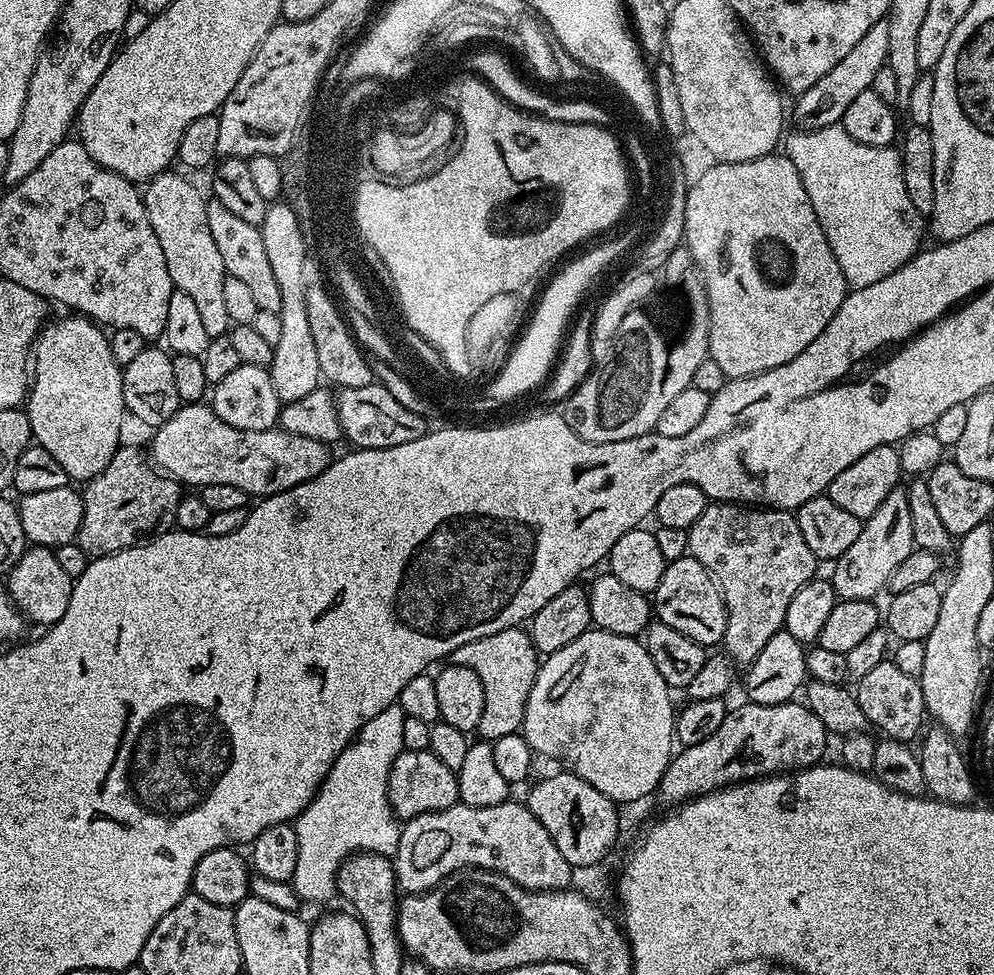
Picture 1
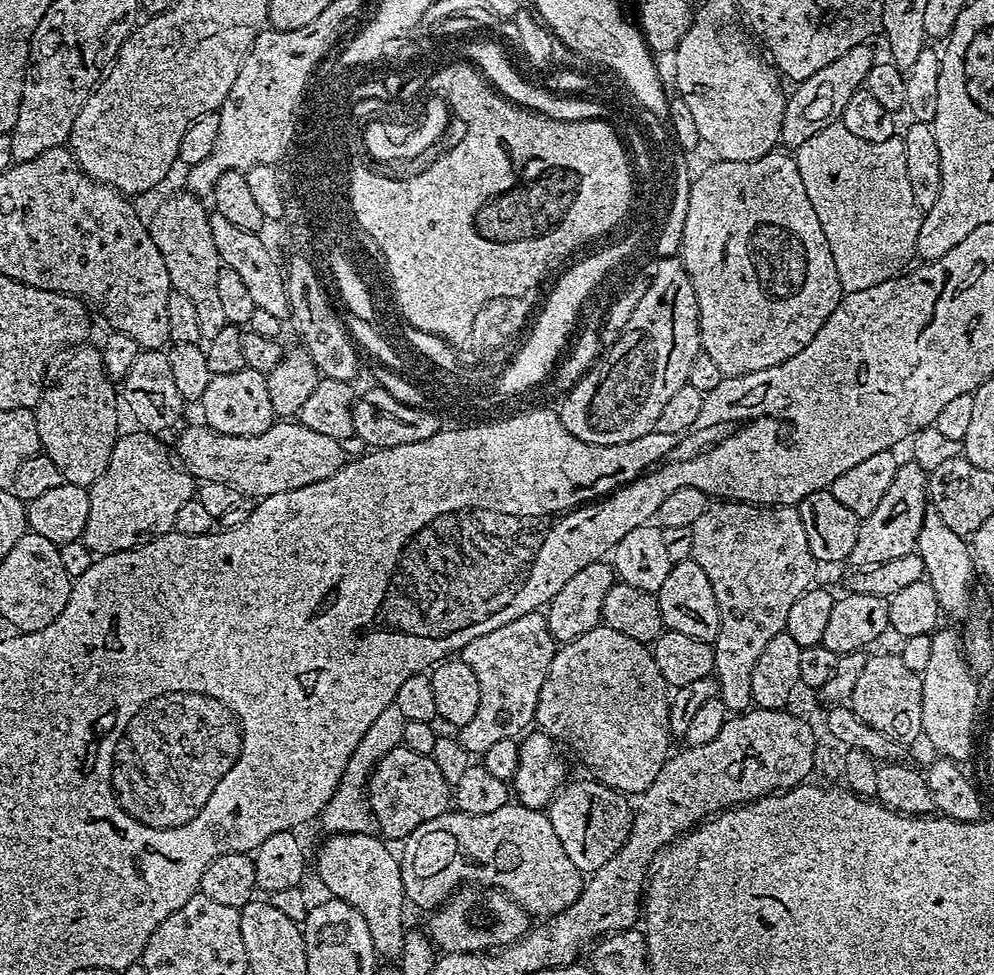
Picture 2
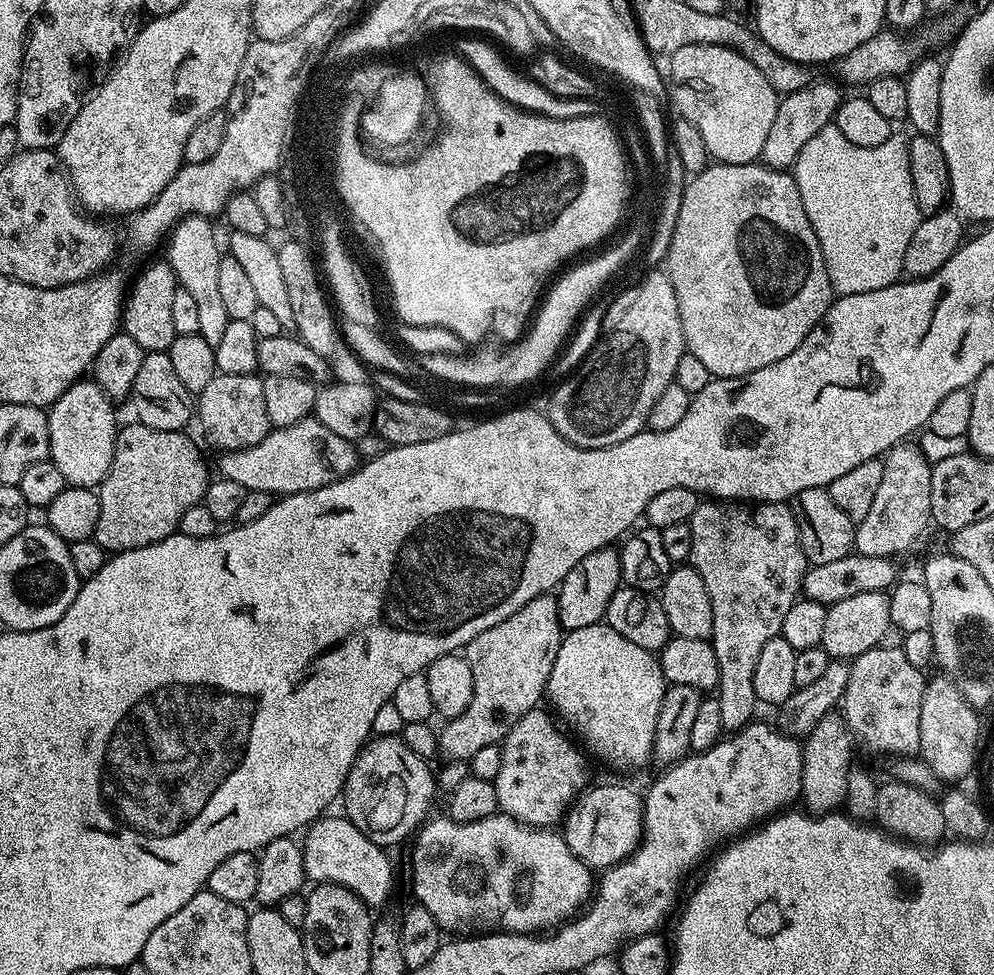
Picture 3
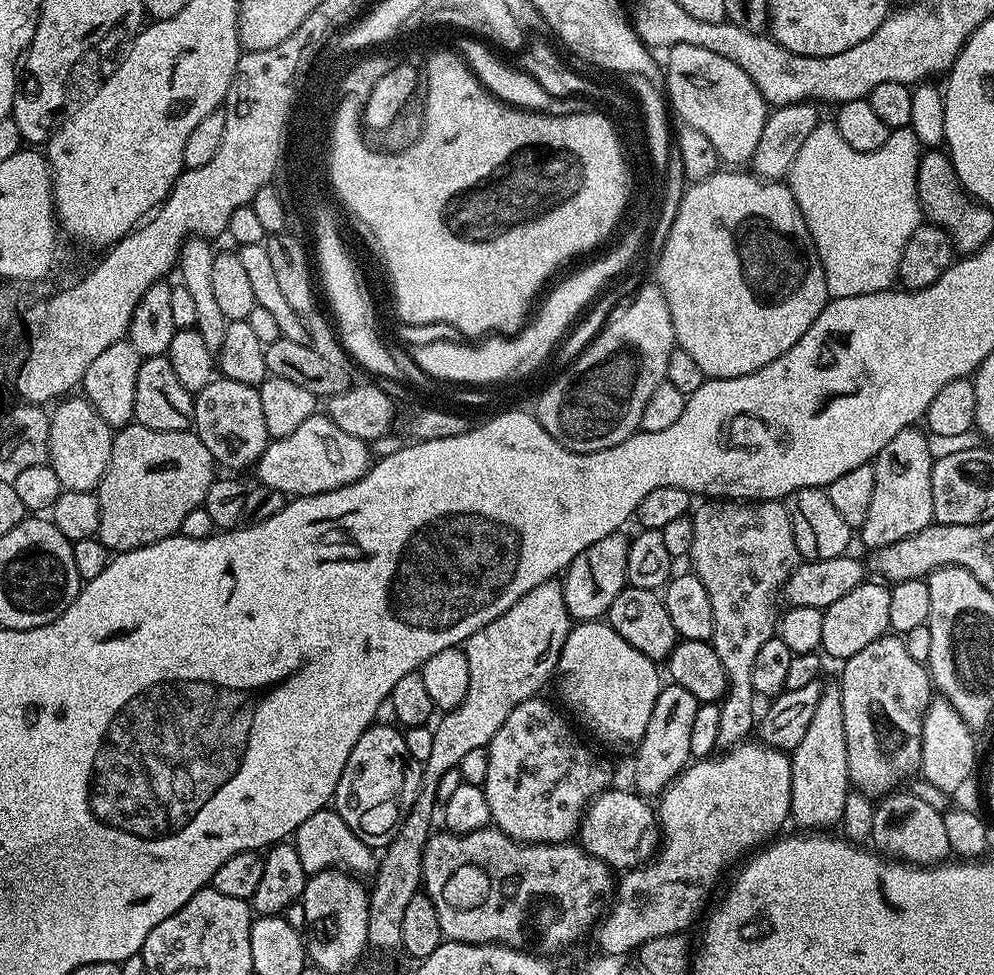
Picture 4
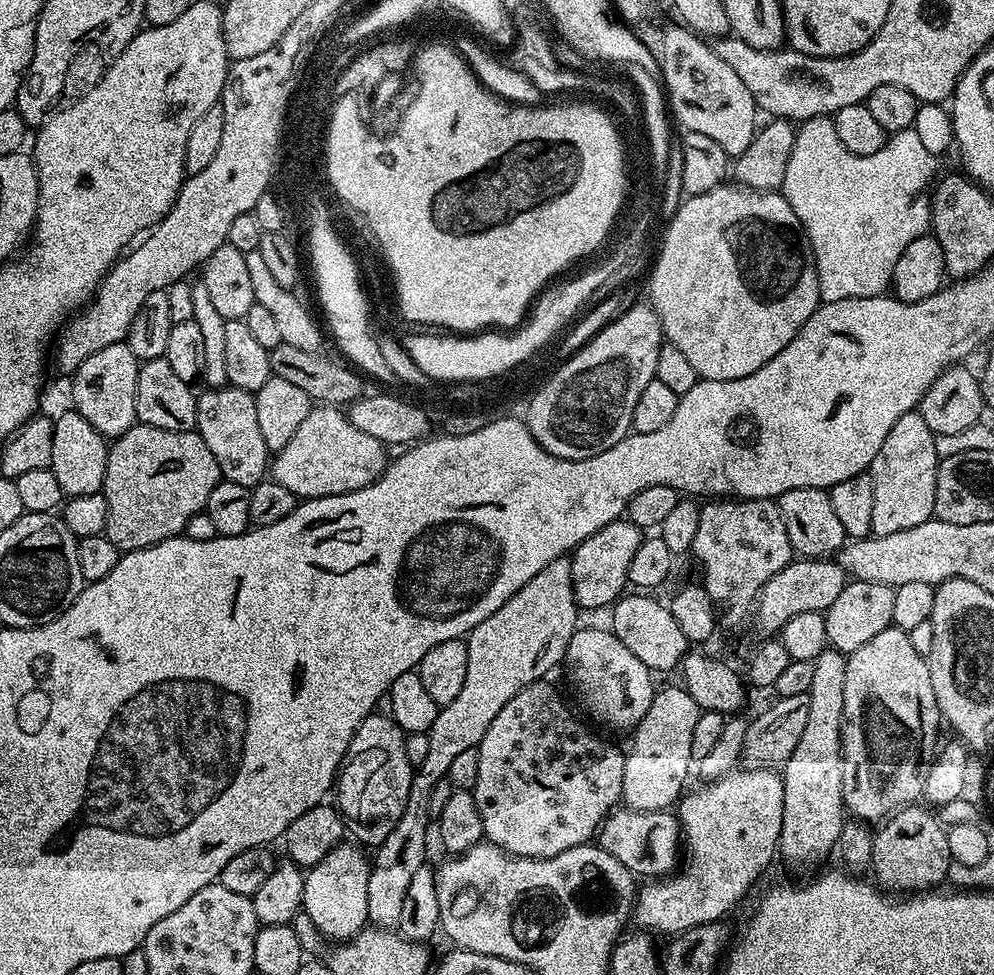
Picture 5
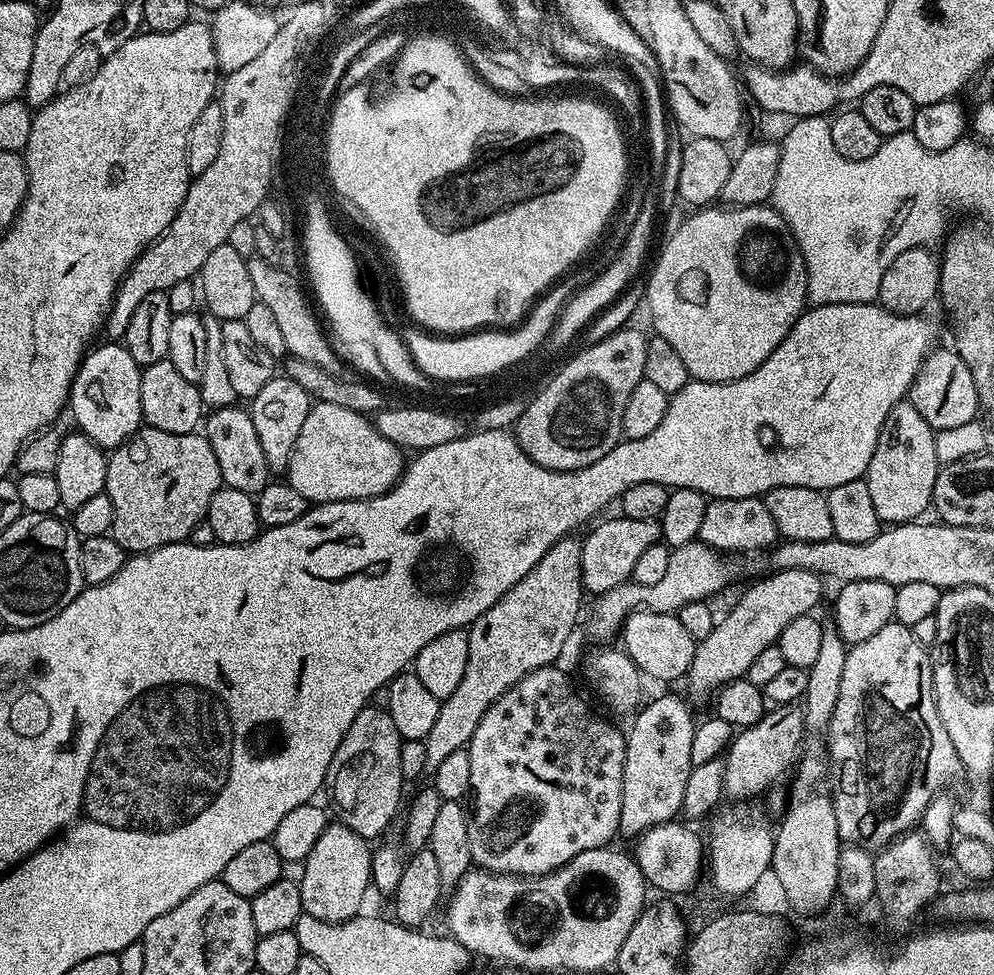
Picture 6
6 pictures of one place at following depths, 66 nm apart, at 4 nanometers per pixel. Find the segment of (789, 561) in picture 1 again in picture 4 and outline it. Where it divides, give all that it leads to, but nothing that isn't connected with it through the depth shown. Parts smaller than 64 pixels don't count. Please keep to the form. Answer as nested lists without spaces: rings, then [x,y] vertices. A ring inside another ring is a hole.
[[[706,500],[703,501],[702,503],[699,503],[696,507],[695,510],[693,511],[692,514],[692,525],[694,526],[694,535],[693,535],[693,545],[691,546],[691,550],[688,555],[688,560],[689,562],[692,562],[691,569],[693,570],[693,573],[699,578],[699,580],[702,582],[704,587],[706,588],[706,592],[710,594],[710,610],[714,614],[714,630],[712,631],[712,638],[711,638],[711,643],[714,646],[714,650],[718,654],[718,662],[722,662],[722,670],[726,674],[726,682],[728,683],[728,688],[727,690],[724,691],[722,699],[719,701],[719,706],[720,706],[720,721],[718,725],[718,745],[721,749],[727,750],[732,747],[734,747],[736,744],[742,744],[745,743],[753,735],[752,732],[752,727],[755,726],[757,727],[758,724],[758,716],[756,720],[756,703],[758,703],[758,697],[756,695],[756,691],[754,690],[754,681],[753,681],[753,671],[754,671],[754,661],[756,659],[756,655],[758,655],[758,650],[762,650],[762,645],[766,642],[770,642],[770,638],[772,636],[777,635],[778,632],[778,611],[776,612],[776,596],[778,600],[778,595],[780,592],[780,589],[784,586],[784,584],[787,583],[787,580],[789,577],[792,576],[792,573],[798,563],[800,562],[800,557],[798,555],[798,550],[795,542],[795,536],[793,534],[793,526],[790,518],[790,513],[788,513],[787,510],[787,505],[785,503],[782,503],[779,500],[764,500],[764,501],[729,501],[729,500]]]

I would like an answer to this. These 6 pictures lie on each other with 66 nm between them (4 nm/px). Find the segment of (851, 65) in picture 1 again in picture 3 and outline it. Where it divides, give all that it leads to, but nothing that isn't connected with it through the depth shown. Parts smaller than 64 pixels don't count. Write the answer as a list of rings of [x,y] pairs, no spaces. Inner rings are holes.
[[[816,80],[799,88],[797,92],[789,92],[777,103],[776,113],[774,114],[774,122],[770,125],[770,134],[766,134],[766,146],[762,146],[760,151],[760,160],[767,164],[770,168],[779,168],[788,170],[793,167],[798,158],[798,154],[802,154],[802,146],[806,146],[806,142],[810,142],[810,138],[814,138],[814,134],[818,134],[818,130],[829,127],[835,121],[836,111],[842,99],[840,88],[832,80]]]

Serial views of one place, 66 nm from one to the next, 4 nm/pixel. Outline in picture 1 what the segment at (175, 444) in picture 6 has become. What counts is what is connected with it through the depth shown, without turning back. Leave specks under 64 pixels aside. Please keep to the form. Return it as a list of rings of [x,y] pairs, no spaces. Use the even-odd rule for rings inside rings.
[[[121,446],[117,448],[114,458],[110,458],[106,470],[87,481],[85,488],[88,489],[82,492],[82,526],[75,543],[90,558],[109,556],[143,544],[163,532],[173,531],[182,495],[181,485],[171,476],[157,471],[145,453],[144,456],[136,448]]]

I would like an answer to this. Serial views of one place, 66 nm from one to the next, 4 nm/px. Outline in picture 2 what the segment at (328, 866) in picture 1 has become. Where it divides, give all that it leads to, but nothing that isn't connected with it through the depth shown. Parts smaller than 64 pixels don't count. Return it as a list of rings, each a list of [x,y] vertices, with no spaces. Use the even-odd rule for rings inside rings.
[[[394,703],[386,706],[386,710],[382,710],[382,714],[374,718],[374,722],[370,722],[370,730],[366,730],[366,734],[362,734],[362,742],[354,746],[354,754],[350,754],[350,762],[346,762],[346,770],[330,802],[318,817],[318,824],[325,828],[325,833],[366,832],[373,827],[372,811],[368,805],[368,780],[376,769],[377,762],[386,754],[390,754],[390,750],[403,745],[407,721],[402,710],[398,710],[398,706]]]

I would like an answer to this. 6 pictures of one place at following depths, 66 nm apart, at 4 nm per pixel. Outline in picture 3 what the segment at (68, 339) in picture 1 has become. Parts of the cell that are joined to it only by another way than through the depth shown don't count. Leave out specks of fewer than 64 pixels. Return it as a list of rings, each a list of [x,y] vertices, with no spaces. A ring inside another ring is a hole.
[[[81,378],[68,387],[65,392],[47,409],[48,425],[50,426],[49,457],[58,466],[65,485],[73,488],[95,489],[106,478],[110,470],[110,462],[114,458],[116,445],[116,412],[112,409],[113,401],[107,392],[100,389],[100,385],[92,378]]]

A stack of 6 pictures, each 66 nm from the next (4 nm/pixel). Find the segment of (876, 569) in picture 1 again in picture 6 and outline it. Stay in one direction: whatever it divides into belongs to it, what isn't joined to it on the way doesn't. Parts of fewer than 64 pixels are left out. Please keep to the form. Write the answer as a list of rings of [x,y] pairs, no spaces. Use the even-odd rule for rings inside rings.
[[[905,398],[890,410],[886,422],[882,426],[882,434],[878,434],[878,446],[874,446],[874,458],[870,458],[870,466],[866,479],[870,486],[870,499],[874,501],[874,511],[878,513],[881,525],[895,526],[898,524],[911,524],[919,521],[924,511],[929,511],[934,494],[936,475],[941,470],[940,459],[936,453],[936,432],[914,410],[911,399]]]

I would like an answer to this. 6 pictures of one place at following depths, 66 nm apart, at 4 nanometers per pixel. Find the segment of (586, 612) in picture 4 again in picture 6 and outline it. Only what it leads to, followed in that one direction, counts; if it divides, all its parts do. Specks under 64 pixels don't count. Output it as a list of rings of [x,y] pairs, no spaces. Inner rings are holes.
[[[616,514],[613,520],[603,520],[595,525],[597,528],[588,537],[583,537],[580,546],[584,591],[593,597],[614,590],[619,584],[629,583],[638,558],[661,539],[659,523],[654,520],[639,520],[623,514]]]

